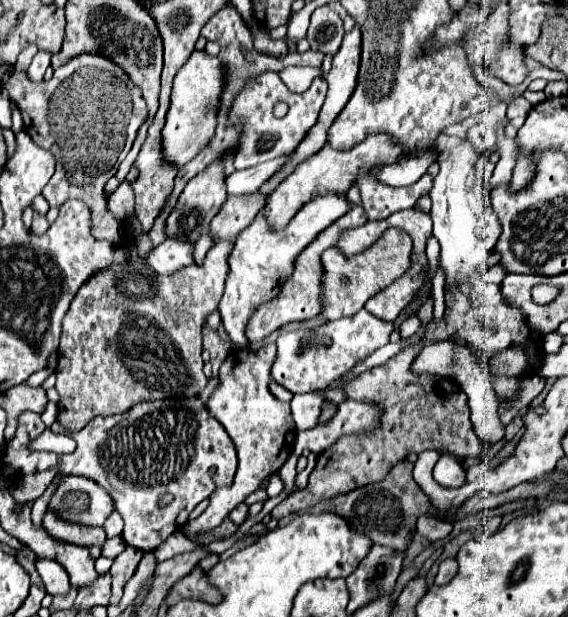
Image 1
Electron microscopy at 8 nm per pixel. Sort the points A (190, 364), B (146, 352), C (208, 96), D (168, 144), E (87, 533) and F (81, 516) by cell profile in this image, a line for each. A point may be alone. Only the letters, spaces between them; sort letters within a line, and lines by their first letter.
A B
C D
E
F

